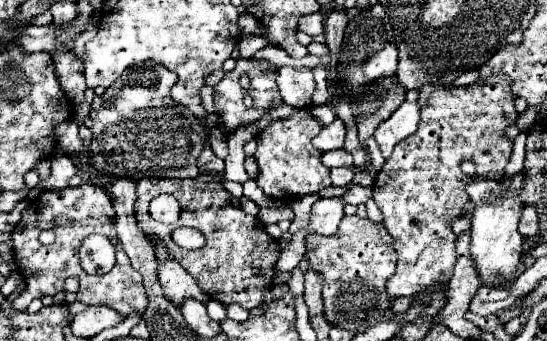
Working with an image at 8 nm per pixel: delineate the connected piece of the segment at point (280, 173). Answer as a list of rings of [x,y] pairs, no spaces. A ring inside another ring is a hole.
[[[302,109],[284,121],[268,125],[256,135],[258,149],[254,153],[254,159],[260,167],[258,187],[270,199],[290,201],[308,193],[318,193],[320,189],[332,185],[330,169],[320,163],[320,151],[312,147],[312,137],[318,135],[320,129],[320,123],[310,115],[310,111]]]

